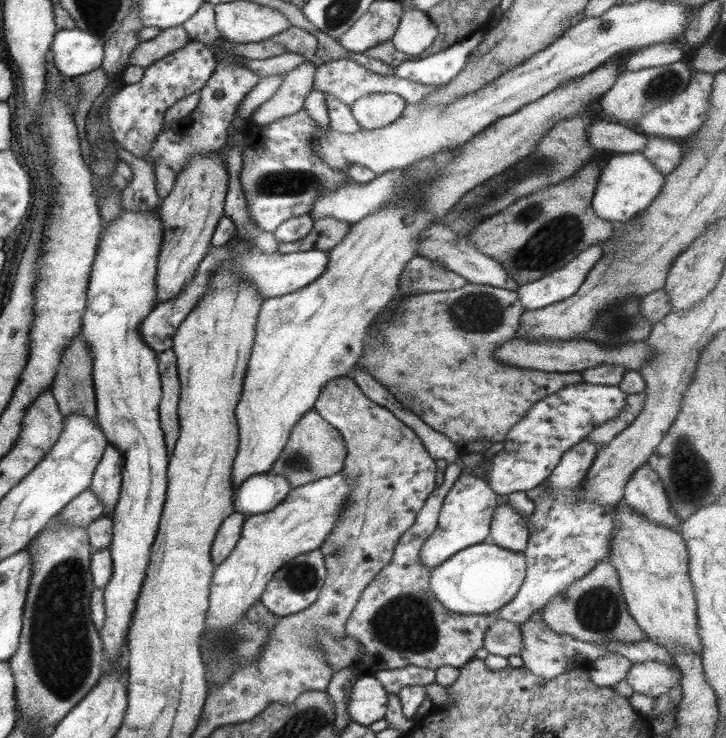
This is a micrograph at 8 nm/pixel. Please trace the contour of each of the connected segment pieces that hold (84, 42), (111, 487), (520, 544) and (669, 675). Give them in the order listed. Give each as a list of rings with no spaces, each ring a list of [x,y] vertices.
[[[61,29],[53,35],[49,58],[54,68],[63,78],[72,78],[87,74],[102,64],[102,40],[79,30]]]
[[[107,442],[101,458],[94,466],[89,486],[89,489],[104,504],[104,516],[109,518],[120,491],[122,459],[120,452]]]
[[[502,499],[497,501],[491,515],[487,540],[504,550],[521,553],[528,544],[528,534],[529,530],[526,520],[507,501]]]
[[[643,662],[631,664],[625,682],[635,693],[659,696],[680,683],[680,672],[673,664]]]

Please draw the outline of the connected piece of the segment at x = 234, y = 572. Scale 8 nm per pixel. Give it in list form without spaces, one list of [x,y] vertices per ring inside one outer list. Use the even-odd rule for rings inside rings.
[[[342,470],[333,476],[323,476],[292,488],[275,508],[269,512],[247,516],[241,525],[239,541],[229,557],[213,570],[209,581],[209,608],[204,618],[203,635],[209,632],[226,632],[238,620],[244,618],[247,609],[260,601],[266,584],[273,574],[289,563],[295,556],[318,550],[325,536],[338,517],[350,482]]]

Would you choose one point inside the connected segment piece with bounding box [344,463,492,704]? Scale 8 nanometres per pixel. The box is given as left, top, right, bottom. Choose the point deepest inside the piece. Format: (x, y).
(396, 622)

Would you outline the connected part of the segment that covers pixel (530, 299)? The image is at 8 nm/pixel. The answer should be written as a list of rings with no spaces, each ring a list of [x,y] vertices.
[[[593,243],[556,271],[520,285],[515,292],[524,310],[540,309],[573,296],[589,269],[600,259],[602,247],[602,243]]]

